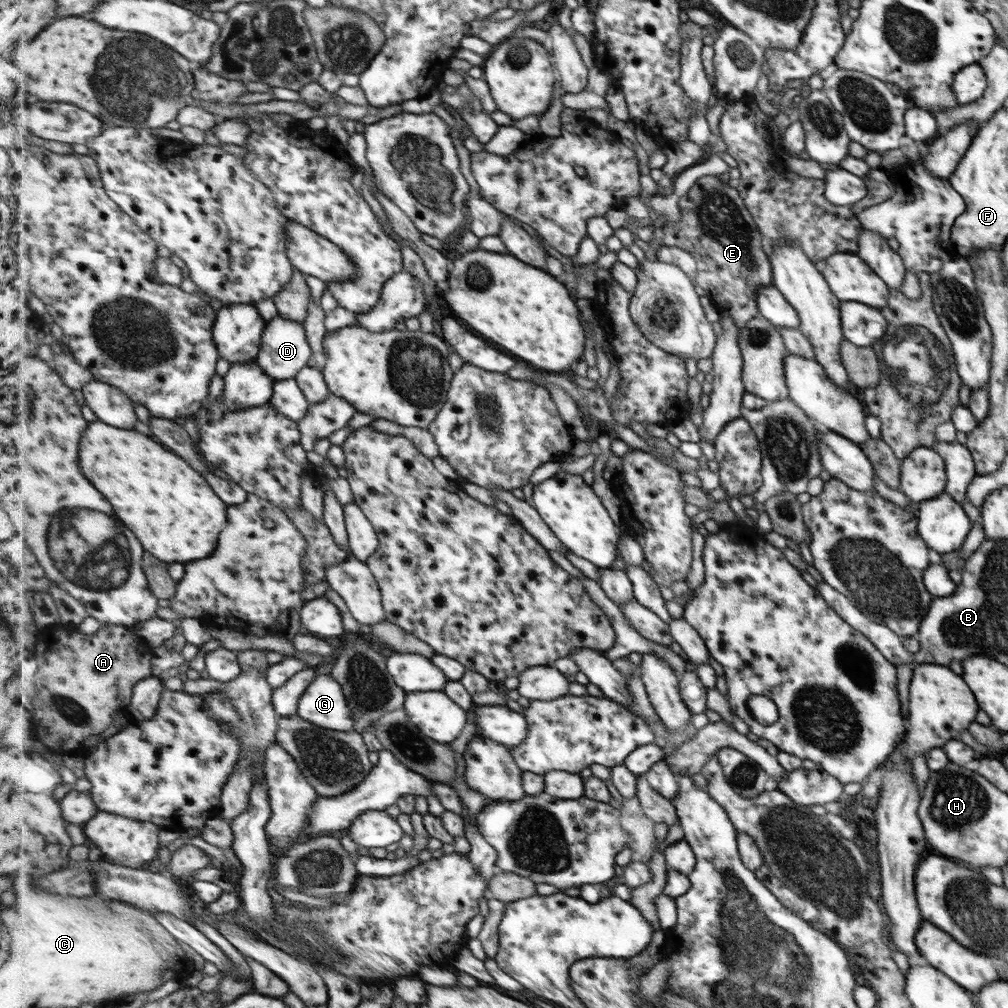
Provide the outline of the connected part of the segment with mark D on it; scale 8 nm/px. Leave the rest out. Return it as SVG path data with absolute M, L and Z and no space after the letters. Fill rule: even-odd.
M277 315L273 320L267 322L262 339L262 347L258 357L255 359L261 368L268 372L269 376L277 381L296 379L301 369L307 366L307 362L312 360L312 351L307 330L302 322L289 320L284 316Z

